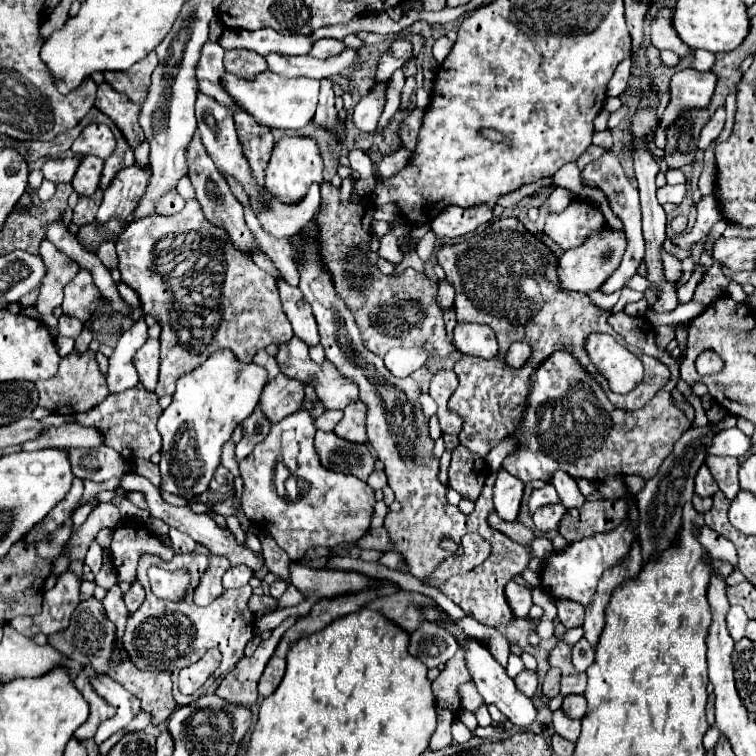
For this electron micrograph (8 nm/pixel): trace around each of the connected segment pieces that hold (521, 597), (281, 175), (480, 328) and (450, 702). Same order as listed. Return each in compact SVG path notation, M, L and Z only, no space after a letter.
M511 580L511 582L505 586L505 596L507 596L507 600L509 600L509 606L513 608L513 614L515 614L517 618L527 618L531 606L533 606L531 590Z
M285 136L275 144L273 154L271 154L269 162L267 162L265 186L269 188L269 192L277 200L295 204L307 194L307 190L309 190L309 186L313 182L323 180L321 170L323 170L323 160L321 160L319 144L317 144L315 138L311 138L311 136Z
M459 322L453 330L453 344L463 354L473 354L481 358L493 358L497 354L497 338L493 330L485 324Z
M459 650L447 664L445 670L433 680L433 694L437 698L439 708L447 708L453 714L461 708L459 686L465 682L473 682L469 678L469 670L465 666L465 650Z

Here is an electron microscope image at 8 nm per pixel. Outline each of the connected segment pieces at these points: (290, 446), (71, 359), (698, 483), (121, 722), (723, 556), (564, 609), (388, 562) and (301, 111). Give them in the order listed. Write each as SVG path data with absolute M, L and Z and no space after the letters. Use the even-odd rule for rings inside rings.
M299 410L281 422L271 426L269 436L255 446L255 450L239 462L241 480L243 480L243 494L241 494L241 508L251 524L255 524L259 530L271 534L275 542L287 552L287 556L293 562L299 562L307 550L319 548L319 546L335 546L341 542L353 542L359 540L371 524L375 496L373 488L349 474L331 472L325 470L317 458L317 450L313 446L315 436L313 418L307 410ZM277 464L283 464L289 472L289 478L285 482L277 482Z
M73 350L69 356L65 356L61 360L57 376L51 378L51 380L39 380L35 384L35 388L39 392L39 406L47 408L53 414L77 414L73 410L87 412L89 408L93 408L101 400L105 400L107 394L109 394L105 374L101 372L101 368L95 360L95 352L91 352L91 350L87 350L83 354Z
M703 464L703 466L699 468L699 472L697 472L697 478L695 478L695 492L697 492L699 496L713 496L717 490L719 490L717 482L713 480L707 464Z
M99 674L99 676L91 678L91 682L93 682L93 688L115 708L115 716L109 718L109 720L105 720L105 722L99 726L97 734L95 734L95 742L101 744L101 742L105 742L111 734L123 730L123 728L133 720L133 716L137 716L137 712L139 712L139 702L137 702L137 698L135 698L133 694L129 694L121 684L117 684L115 680L111 680L111 678L105 676L105 674Z
M701 528L699 542L707 548L713 560L721 560L721 562L729 562L731 566L737 566L737 550L733 542L729 542L729 538L723 538L711 528Z
M565 598L555 600L557 602L557 610L559 610L559 620L563 626L573 628L573 626L581 626L583 624L583 606L577 602L569 602Z
M396 551L385 552L378 562L394 570L402 570L406 565L402 556Z
M265 70L257 74L253 80L237 78L235 74L225 74L221 78L221 84L225 86L227 94L235 100L235 104L257 118L267 128L303 128L315 114L317 106L317 94L319 94L319 80L313 78L281 78L279 74L273 74L271 70Z

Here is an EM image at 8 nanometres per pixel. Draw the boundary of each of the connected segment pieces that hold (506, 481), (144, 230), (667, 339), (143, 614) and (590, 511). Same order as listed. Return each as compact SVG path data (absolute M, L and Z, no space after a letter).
M501 468L497 474L495 488L493 488L493 502L495 502L497 514L503 520L515 522L521 496L523 496L523 482L519 478L513 478L505 468Z
M197 200L185 202L185 212L163 216L153 214L147 222L137 226L127 226L121 238L117 238L119 272L121 280L133 288L141 300L145 314L151 314L161 324L161 368L155 394L161 398L175 392L175 382L181 374L197 368L205 358L221 348L229 348L241 362L251 362L251 358L269 344L283 344L293 338L291 324L281 308L275 278L255 266L249 254L233 248L229 234L219 226L209 224Z
M662 325L656 328L656 344L661 350L665 350L667 345L675 339L675 330L672 326Z
M175 554L173 560L163 564L163 568L169 572L175 572L175 570L189 572L191 576L189 590L185 598L179 602L159 600L153 596L153 592L147 592L147 598L141 604L141 608L135 614L129 614L127 630L123 636L123 648L129 654L131 662L139 670L167 672L177 684L177 676L185 666L195 664L209 648L219 648L219 652L223 654L223 660L219 670L213 674L213 680L233 670L239 658L243 658L245 644L253 638L255 614L247 606L253 594L253 588L243 586L235 590L225 590L217 600L211 602L211 606L201 608L191 600L191 584L199 582L201 574L207 568L207 558L201 554Z
M587 500L581 508L567 510L559 522L559 534L569 542L589 538L599 532L617 528L627 518L627 502L619 500Z

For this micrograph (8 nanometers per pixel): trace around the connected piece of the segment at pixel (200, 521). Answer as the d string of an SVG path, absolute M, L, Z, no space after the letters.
M125 472L123 476L121 476L121 480L119 480L119 486L117 488L121 488L121 490L125 490L125 492L141 492L143 496L145 496L145 500L147 500L147 506L149 506L149 514L153 516L153 518L159 518L159 520L163 520L163 522L167 522L169 526L175 526L175 528L179 528L181 532L185 532L185 534L189 534L195 542L201 542L201 544L205 544L211 552L215 552L215 554L223 554L223 556L227 556L229 560L231 560L231 564L235 566L235 564L247 564L251 570L259 570L261 566L263 566L263 558L259 558L259 556L255 556L245 544L237 544L235 542L235 538L233 538L233 534L229 532L229 530L221 530L207 514L193 514L187 506L185 508L175 508L175 506L171 506L171 504L167 504L163 498L161 498L161 492L159 492L159 488L155 488L147 478L143 478L143 476L139 476L139 474L135 474L135 472Z

